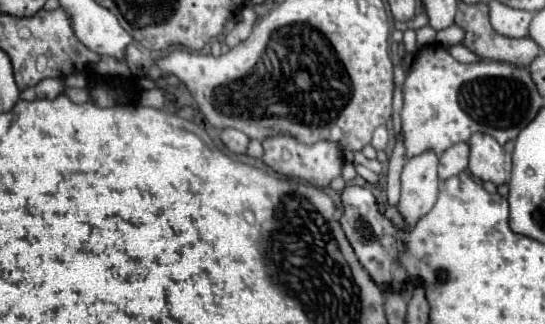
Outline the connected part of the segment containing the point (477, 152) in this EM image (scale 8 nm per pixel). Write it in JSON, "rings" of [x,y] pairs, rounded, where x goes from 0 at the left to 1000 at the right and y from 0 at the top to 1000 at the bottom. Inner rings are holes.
{"rings":[[[872,410],[861,429],[861,528],[883,552],[908,571],[934,565],[938,552],[938,478],[897,417]]]}

